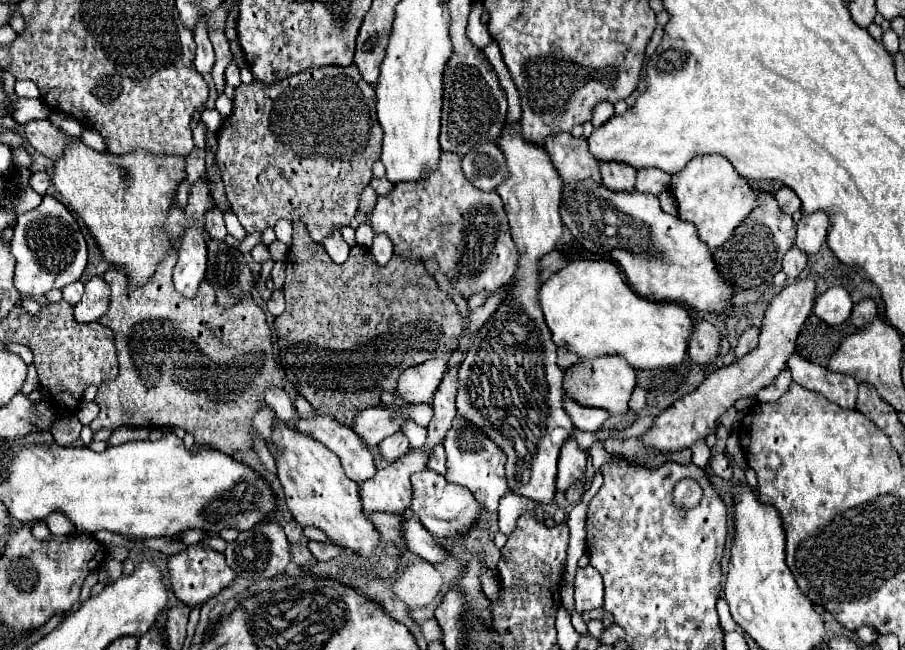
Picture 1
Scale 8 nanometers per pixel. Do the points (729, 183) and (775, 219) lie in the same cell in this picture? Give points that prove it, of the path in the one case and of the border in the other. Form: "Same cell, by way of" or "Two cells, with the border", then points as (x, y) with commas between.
Two cells, with the border (714, 252), (727, 244), (735, 235), (738, 227), (752, 214), (752, 211), (756, 210), (756, 207), (760, 206), (761, 192)

